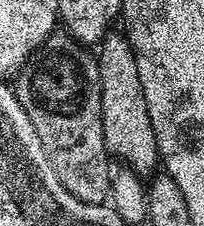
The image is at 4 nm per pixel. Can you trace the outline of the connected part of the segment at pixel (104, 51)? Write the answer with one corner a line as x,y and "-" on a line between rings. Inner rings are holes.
111,30
101,39
99,51
96,53
97,69
101,79
101,101
103,110
103,138
105,148
109,151
110,157
123,160
124,165
138,174
152,173
153,167
158,167
159,153
157,151
157,139
155,130
151,126
151,114
147,110
147,98
143,94
143,82
139,82
139,66
137,65
137,55
133,52
133,45
129,43
128,35
120,36
117,30

